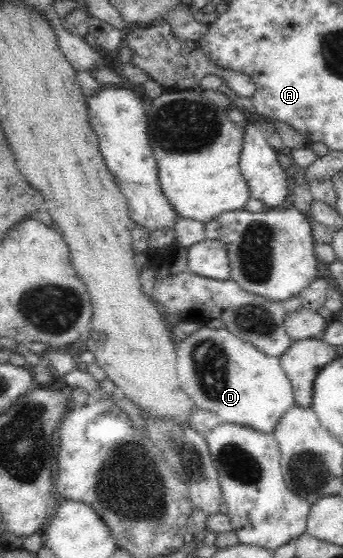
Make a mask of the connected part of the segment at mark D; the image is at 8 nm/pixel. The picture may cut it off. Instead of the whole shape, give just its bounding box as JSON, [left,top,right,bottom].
[175,323,296,433]

